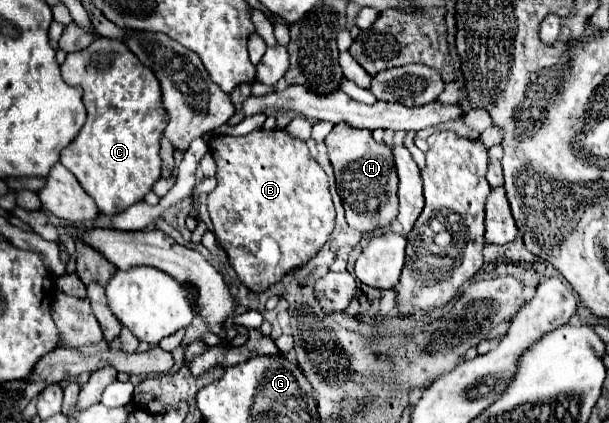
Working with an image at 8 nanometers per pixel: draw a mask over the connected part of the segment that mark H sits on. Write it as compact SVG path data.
M345 122L333 126L325 144L335 168L337 192L343 200L347 224L359 232L371 232L391 224L397 216L397 172L391 148L383 142L375 142L369 130L357 130Z

